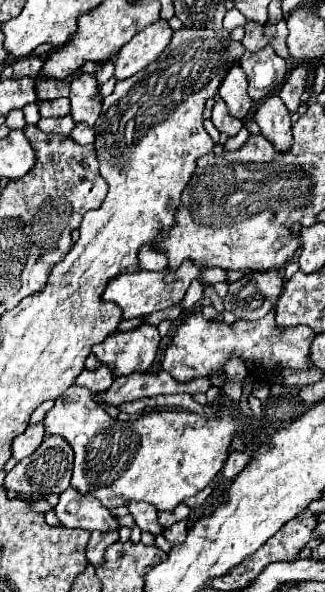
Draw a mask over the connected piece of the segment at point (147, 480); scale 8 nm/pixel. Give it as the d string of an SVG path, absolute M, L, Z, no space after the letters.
M69 387L63 397L55 399L55 407L47 411L43 423L45 431L51 435L63 435L73 451L75 451L75 467L71 485L81 495L93 495L107 509L125 507L131 501L145 501L157 507L157 511L173 511L187 497L197 495L209 481L219 473L227 459L227 451L235 435L243 431L239 421L239 413L233 413L229 407L215 407L217 417L207 419L199 413L191 413L185 409L173 411L153 411L149 415L139 417L137 421L121 421L109 417L95 401L93 393L85 387Z

